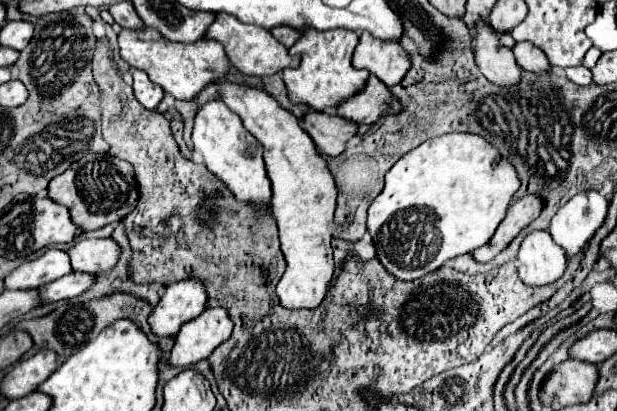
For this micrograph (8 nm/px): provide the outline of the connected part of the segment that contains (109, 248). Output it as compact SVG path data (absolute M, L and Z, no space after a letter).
M110 237L78 241L66 253L70 257L72 271L90 273L90 275L110 271L120 257L120 249Z

